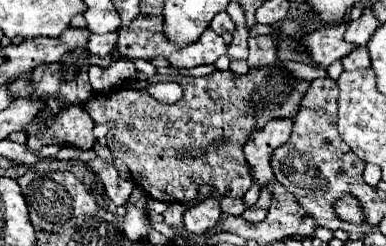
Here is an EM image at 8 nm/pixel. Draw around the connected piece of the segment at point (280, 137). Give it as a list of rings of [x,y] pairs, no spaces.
[[[274,119],[274,123],[266,123],[262,131],[252,133],[250,141],[244,147],[246,163],[250,169],[250,175],[260,185],[260,189],[274,177],[270,169],[270,159],[274,155],[274,149],[284,145],[292,131],[292,119],[286,123],[286,119]]]

